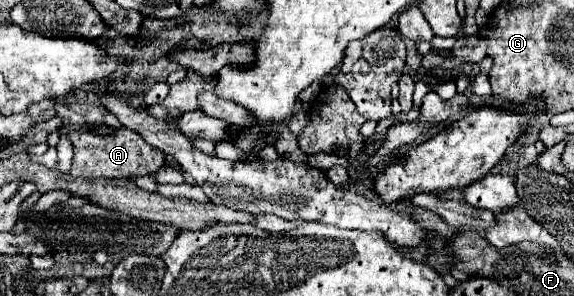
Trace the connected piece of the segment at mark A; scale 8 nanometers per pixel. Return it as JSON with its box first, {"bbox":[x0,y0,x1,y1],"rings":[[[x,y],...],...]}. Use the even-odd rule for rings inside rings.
{"bbox":[67,129,165,179],"rings":[[[119,129],[113,131],[107,137],[95,135],[95,133],[81,133],[81,131],[69,131],[67,139],[73,143],[73,159],[71,159],[71,177],[83,177],[83,179],[125,179],[129,175],[147,175],[151,171],[157,171],[165,163],[165,153],[161,149],[149,147],[135,129]]]}

